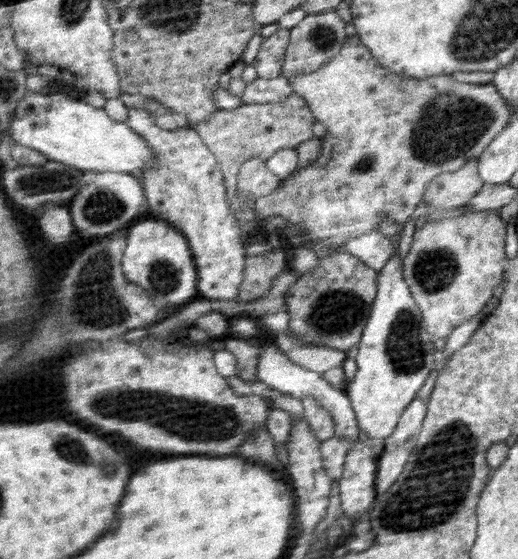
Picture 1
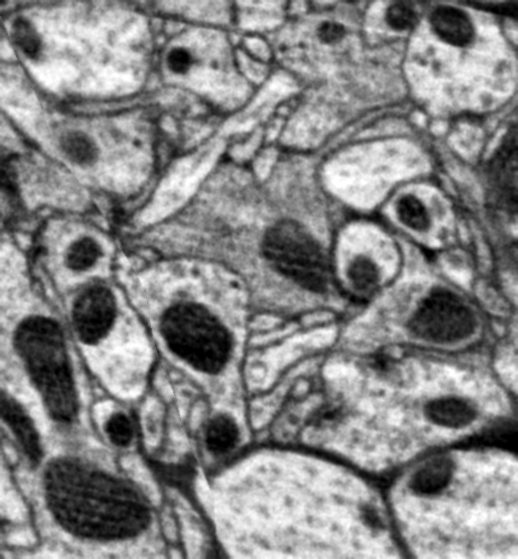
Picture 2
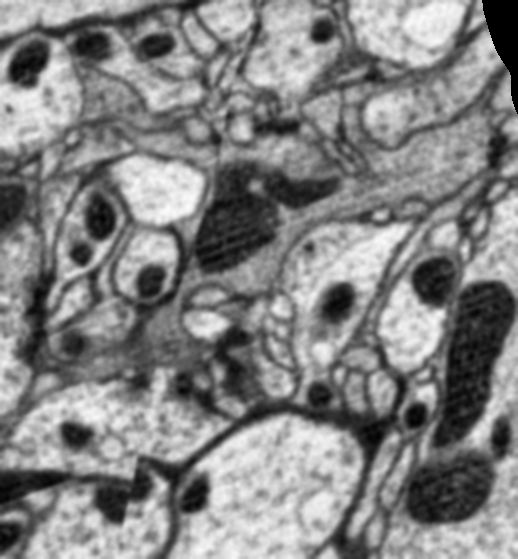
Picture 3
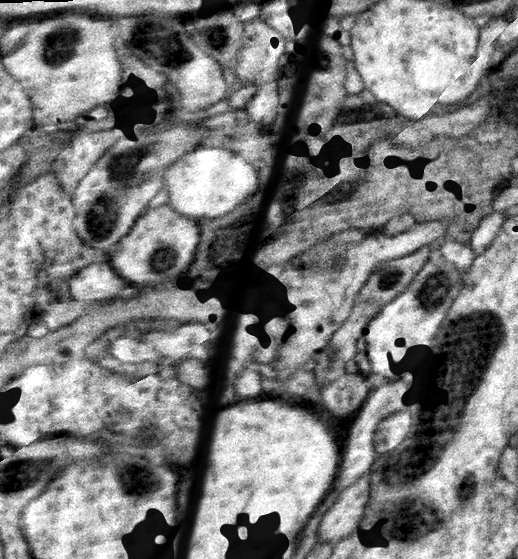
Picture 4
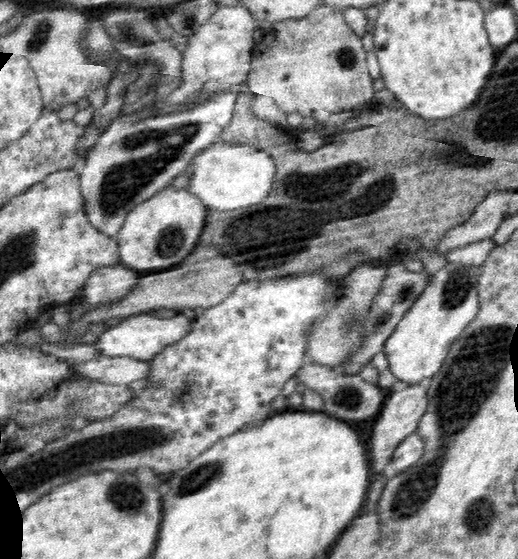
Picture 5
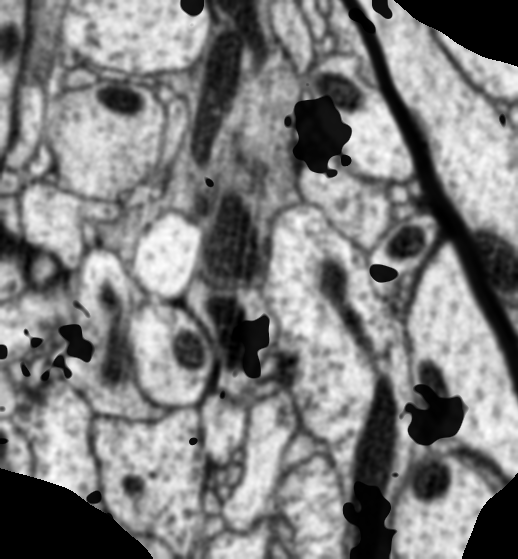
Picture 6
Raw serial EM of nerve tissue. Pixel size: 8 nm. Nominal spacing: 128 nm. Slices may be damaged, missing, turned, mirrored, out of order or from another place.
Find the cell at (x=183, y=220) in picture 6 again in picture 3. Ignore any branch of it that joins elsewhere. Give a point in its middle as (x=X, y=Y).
(x=157, y=193)

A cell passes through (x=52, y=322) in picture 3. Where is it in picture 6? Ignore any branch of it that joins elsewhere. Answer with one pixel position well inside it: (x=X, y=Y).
(x=223, y=429)

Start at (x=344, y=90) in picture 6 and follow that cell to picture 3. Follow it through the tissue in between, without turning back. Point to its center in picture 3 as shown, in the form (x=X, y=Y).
(x=413, y=323)

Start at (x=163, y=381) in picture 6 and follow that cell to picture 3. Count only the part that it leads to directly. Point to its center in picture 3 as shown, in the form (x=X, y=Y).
(x=149, y=268)

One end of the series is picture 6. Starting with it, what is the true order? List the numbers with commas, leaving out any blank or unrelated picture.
6, 5, 4, 3, 2, 1

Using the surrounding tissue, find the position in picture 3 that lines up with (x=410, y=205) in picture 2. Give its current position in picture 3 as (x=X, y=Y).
(x=97, y=227)

